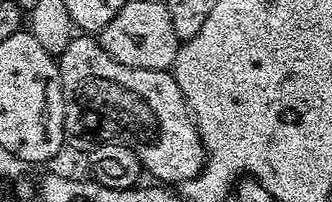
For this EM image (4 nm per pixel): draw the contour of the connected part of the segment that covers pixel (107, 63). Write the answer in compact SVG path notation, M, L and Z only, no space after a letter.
M77 34L70 41L70 45L66 45L66 49L58 56L58 66L60 69L60 88L62 89L62 101L64 102L64 134L69 140L72 139L92 139L91 141L99 141L102 143L121 143L130 149L134 149L134 153L138 153L138 161L141 168L145 172L148 171L153 175L153 180L159 181L164 185L183 185L188 180L200 174L200 170L204 167L205 153L204 142L200 139L200 134L196 128L196 120L192 117L192 112L188 109L188 101L185 99L182 89L178 85L175 74L171 70L155 71L154 69L134 69L130 65L122 65L118 61L114 61L114 57L110 57L110 53L106 53L106 49L102 49L102 45L91 34Z

